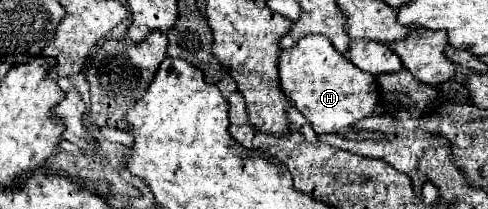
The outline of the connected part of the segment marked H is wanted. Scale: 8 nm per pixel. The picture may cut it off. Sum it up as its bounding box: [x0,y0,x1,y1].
[279,36,383,138]

